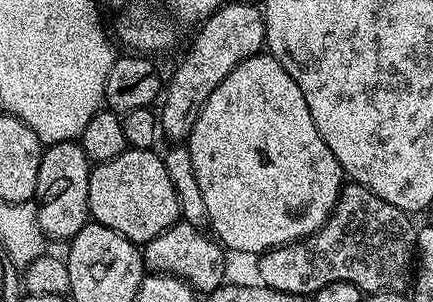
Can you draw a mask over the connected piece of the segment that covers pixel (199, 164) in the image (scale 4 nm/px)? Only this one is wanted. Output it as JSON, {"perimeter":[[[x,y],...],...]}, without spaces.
{"perimeter":[[[269,53],[251,55],[241,61],[209,93],[209,101],[205,101],[205,109],[201,109],[197,125],[191,130],[189,146],[193,173],[197,173],[197,185],[201,185],[201,194],[205,196],[205,209],[209,209],[207,222],[214,238],[228,252],[244,251],[258,257],[264,251],[313,234],[325,225],[345,186],[337,157],[333,157],[329,145],[317,133],[317,125],[313,125],[305,93],[297,89],[297,81]]]}

